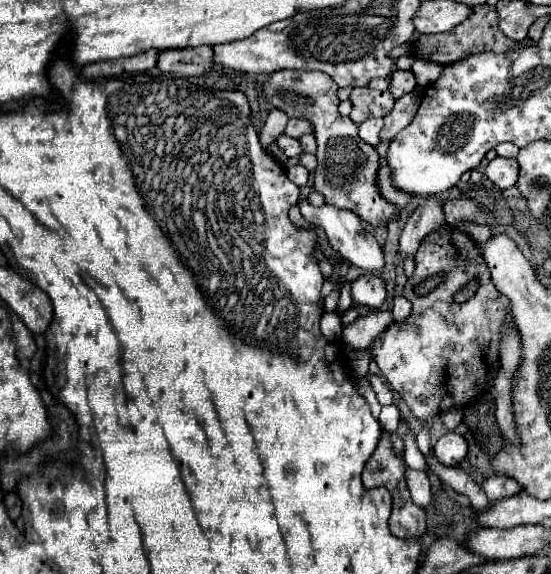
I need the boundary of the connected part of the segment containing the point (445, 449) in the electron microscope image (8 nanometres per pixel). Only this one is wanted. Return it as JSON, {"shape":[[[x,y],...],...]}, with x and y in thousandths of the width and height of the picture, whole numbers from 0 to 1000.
{"shape":[[[815,751],[815,754],[797,761],[786,786],[789,786],[789,796],[793,796],[797,807],[804,807],[811,814],[826,814],[848,793],[848,772],[844,772],[844,765],[837,758]]]}

